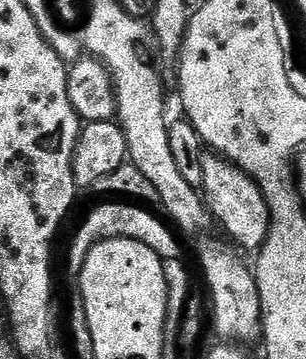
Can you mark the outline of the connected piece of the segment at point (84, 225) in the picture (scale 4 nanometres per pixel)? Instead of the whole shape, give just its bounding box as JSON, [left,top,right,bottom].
[70,200,184,276]

